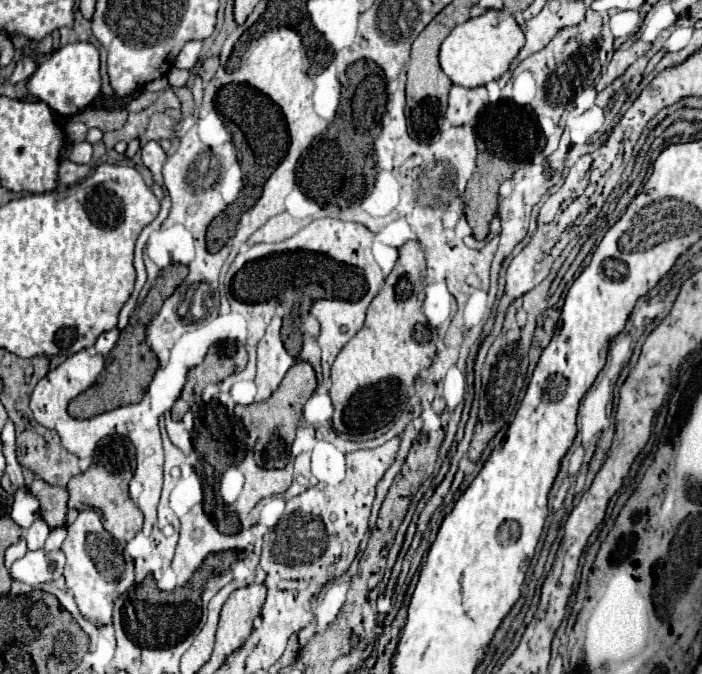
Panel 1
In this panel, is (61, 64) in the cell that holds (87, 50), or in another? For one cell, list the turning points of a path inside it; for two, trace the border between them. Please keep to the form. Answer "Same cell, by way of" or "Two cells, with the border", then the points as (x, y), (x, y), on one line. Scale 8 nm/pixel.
Same cell, by way of (83, 59)

